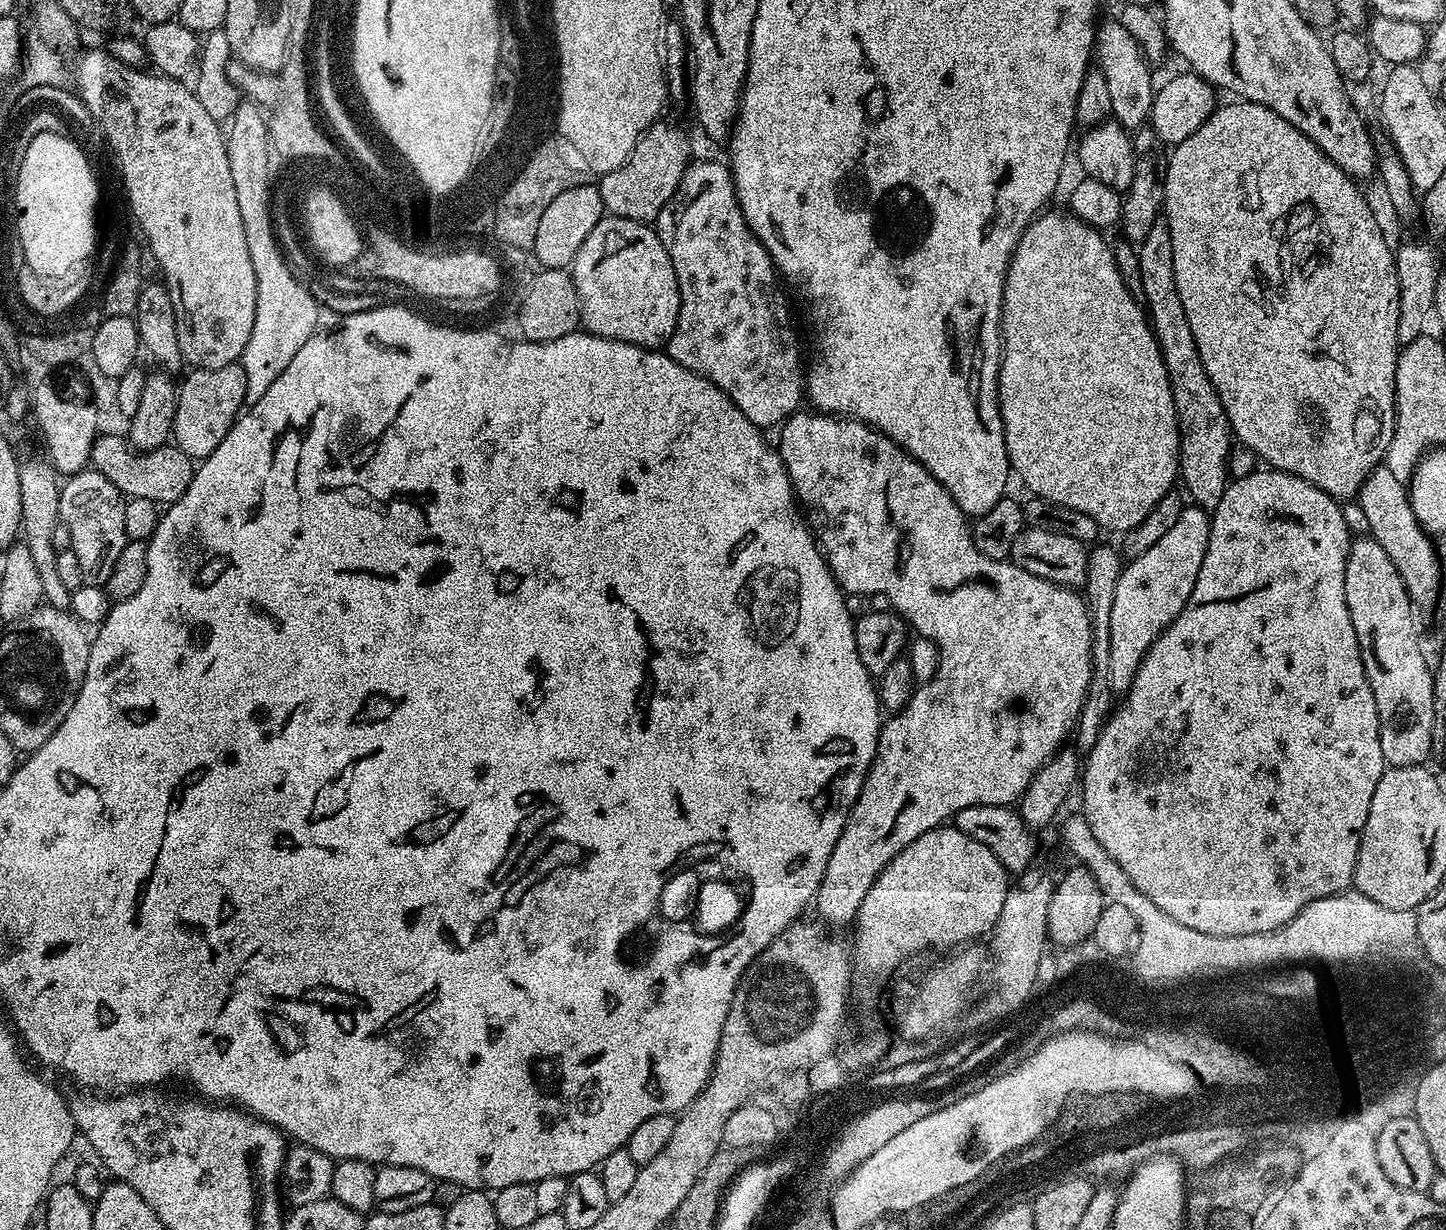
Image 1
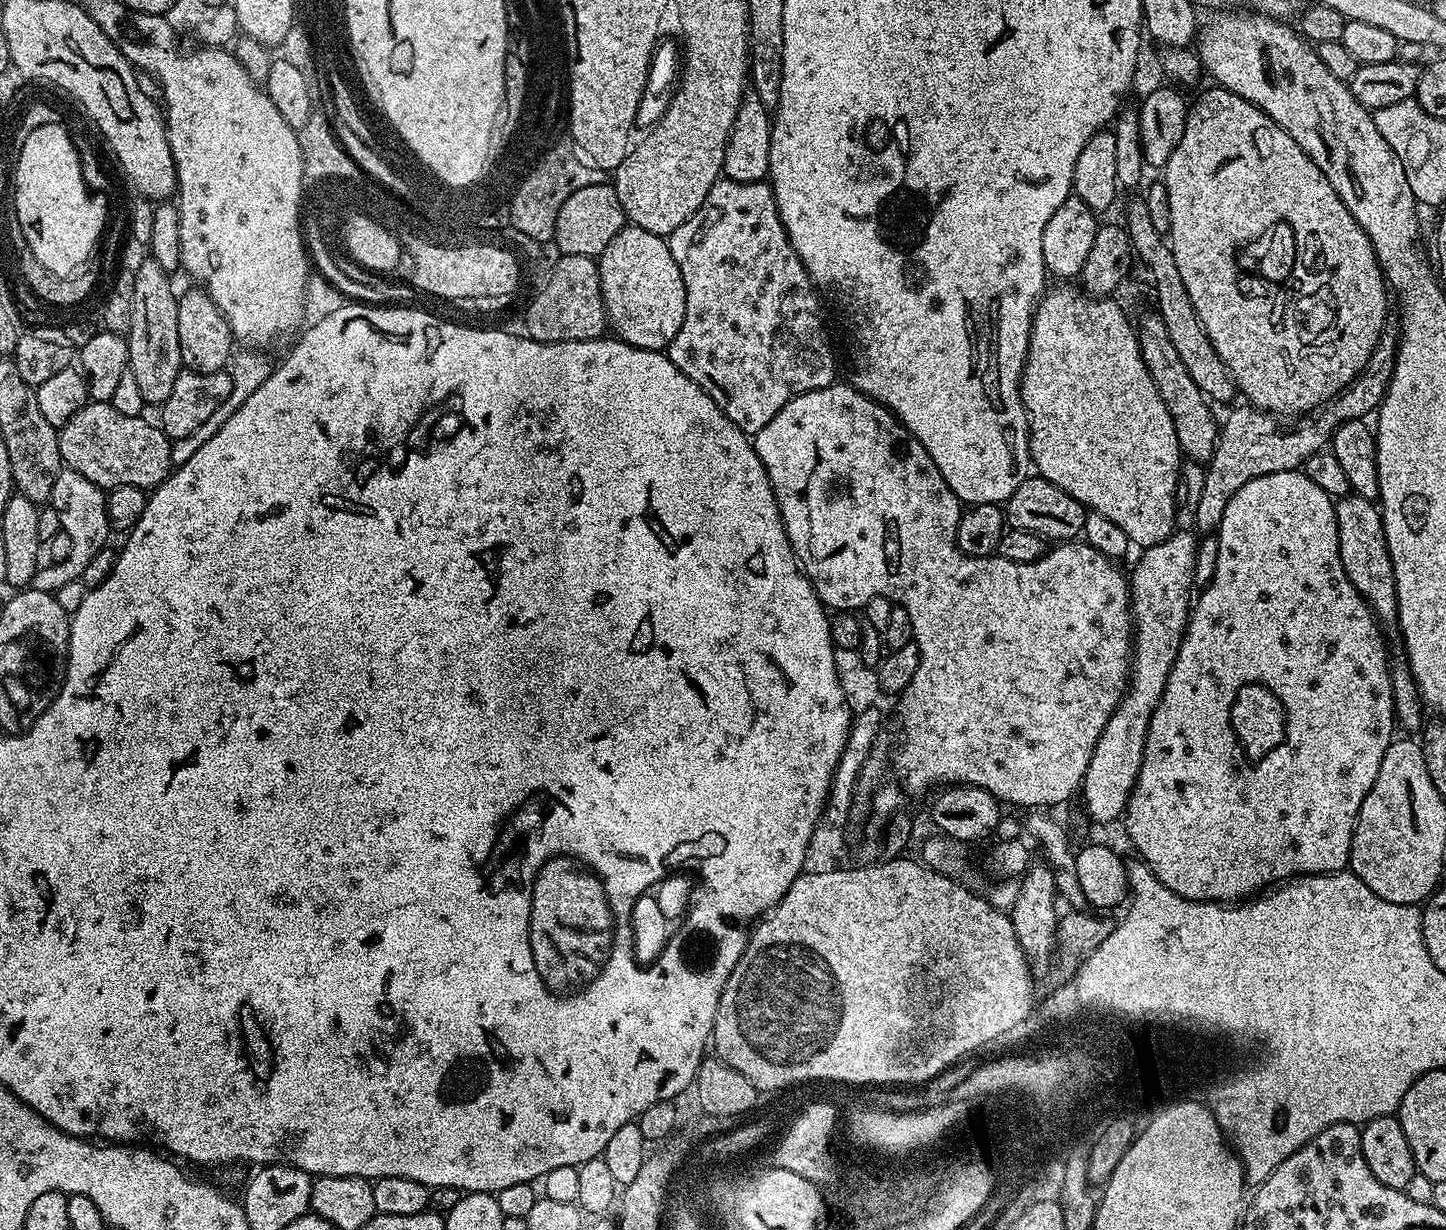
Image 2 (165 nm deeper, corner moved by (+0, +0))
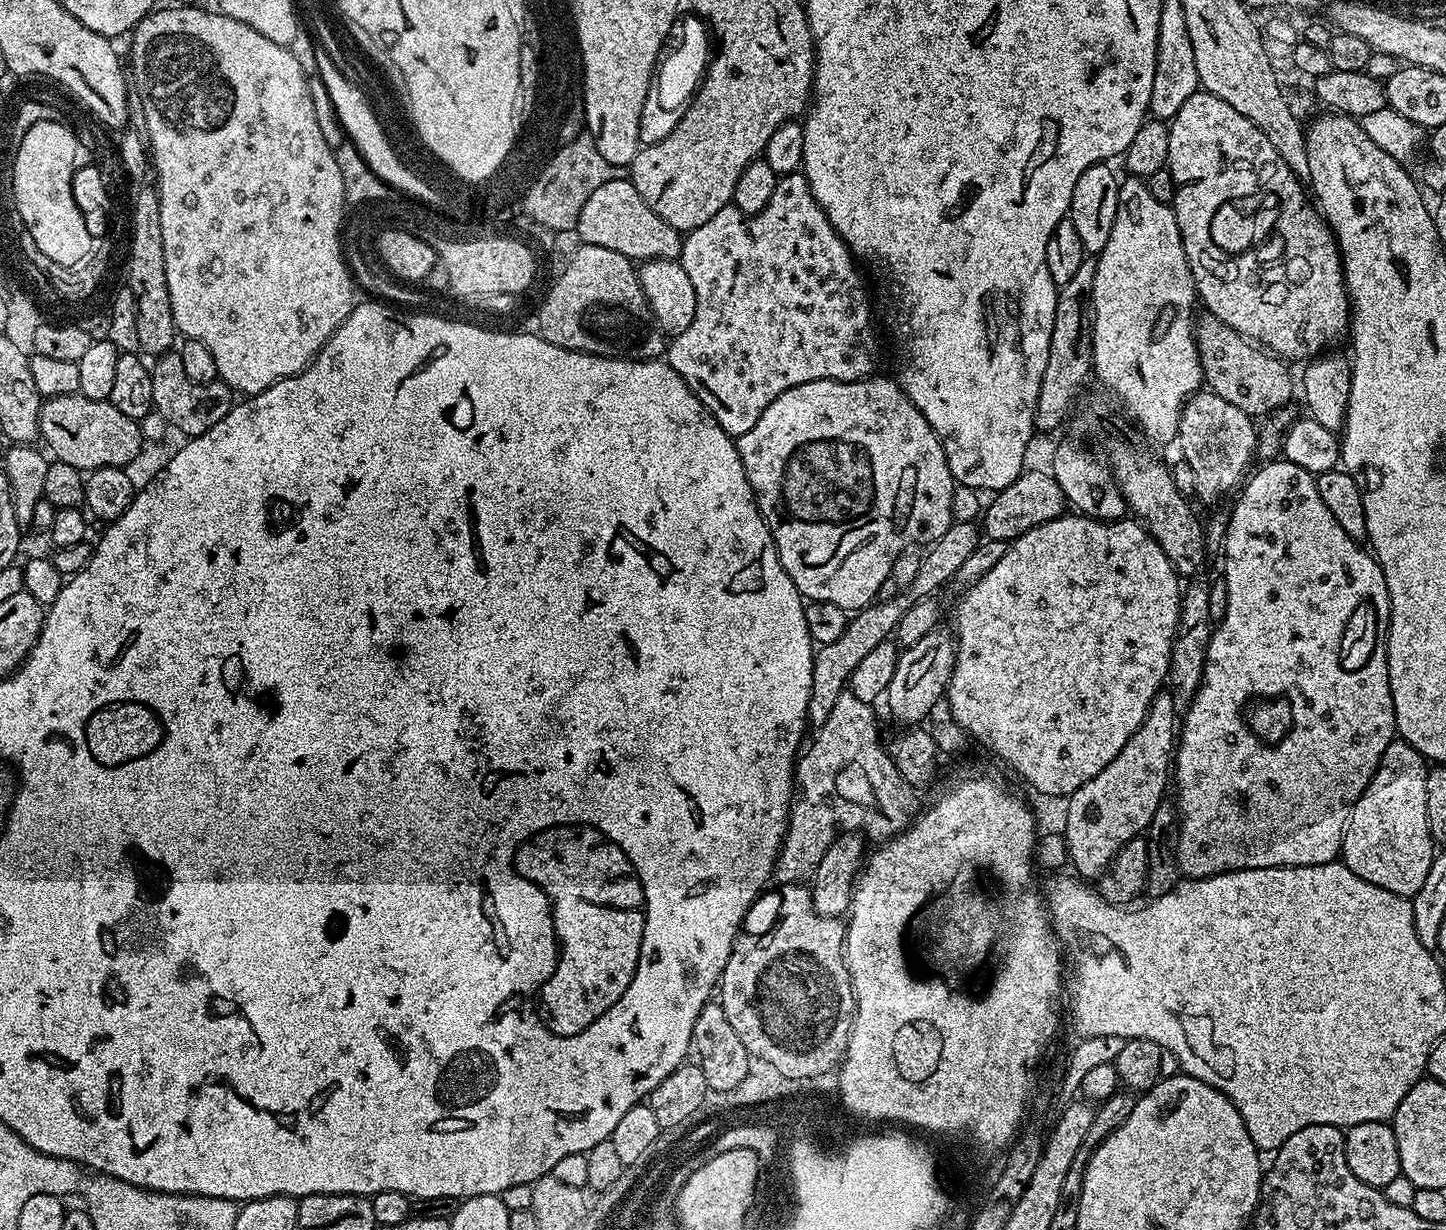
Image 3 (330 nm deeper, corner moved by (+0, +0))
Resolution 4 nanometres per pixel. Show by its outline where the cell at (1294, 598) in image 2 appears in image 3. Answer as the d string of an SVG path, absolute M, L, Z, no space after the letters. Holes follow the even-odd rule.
M1283 458L1264 462L1260 469L1247 477L1246 483L1239 489L1235 497L1236 505L1231 505L1228 517L1228 533L1222 545L1224 571L1222 577L1226 582L1226 614L1213 627L1210 646L1206 650L1206 666L1202 674L1202 682L1192 705L1183 713L1182 723L1178 728L1178 743L1174 749L1174 807L1178 813L1178 835L1176 837L1176 861L1180 867L1181 877L1189 880L1201 880L1217 876L1223 872L1237 872L1247 868L1297 868L1298 866L1318 866L1331 864L1341 855L1344 846L1344 828L1352 813L1352 807L1362 798L1362 790L1374 778L1380 765L1382 754L1386 754L1386 746L1390 746L1397 735L1396 719L1394 718L1394 702L1390 694L1390 678L1388 677L1388 618L1392 615L1392 607L1388 605L1388 587L1382 574L1380 564L1361 541L1350 538L1318 494L1316 476L1302 470L1302 466L1294 466ZM1248 484L1248 485L1247 485ZM1240 496L1240 497L1239 497ZM1364 547L1364 548L1361 548ZM1352 554L1352 560L1346 556ZM1334 568L1346 568L1346 584L1344 576L1332 576ZM1342 578L1342 580L1332 580ZM1334 586L1338 586L1338 602L1332 602ZM1366 602L1366 604L1362 604ZM1358 604L1360 618L1354 616ZM1366 620L1366 624L1364 624ZM1374 628L1380 628L1380 636L1376 636ZM1258 680L1274 684L1280 692L1280 738L1246 738L1242 732L1242 716L1234 712L1234 704L1240 696L1242 688L1254 688Z

